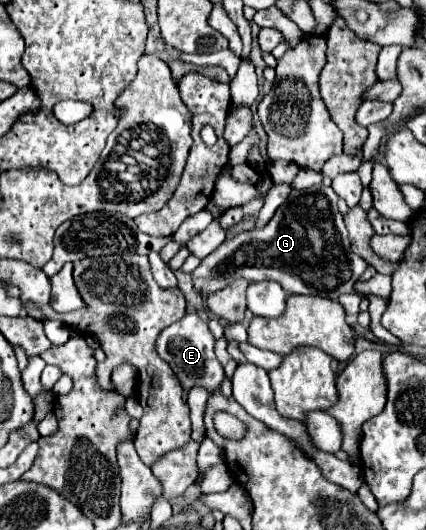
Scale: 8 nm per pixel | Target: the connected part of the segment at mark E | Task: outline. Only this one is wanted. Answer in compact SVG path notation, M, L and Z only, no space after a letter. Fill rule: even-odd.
M186 312L186 318L164 328L156 340L156 350L172 366L184 392L190 392L194 386L206 388L210 394L216 394L220 390L220 384L224 382L224 370L214 354L214 336L208 330L206 322L202 322L196 314Z

